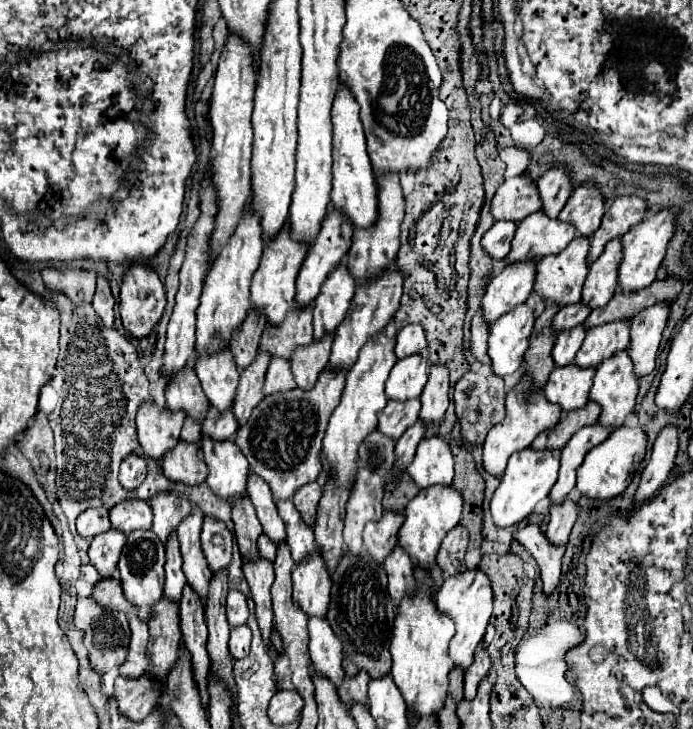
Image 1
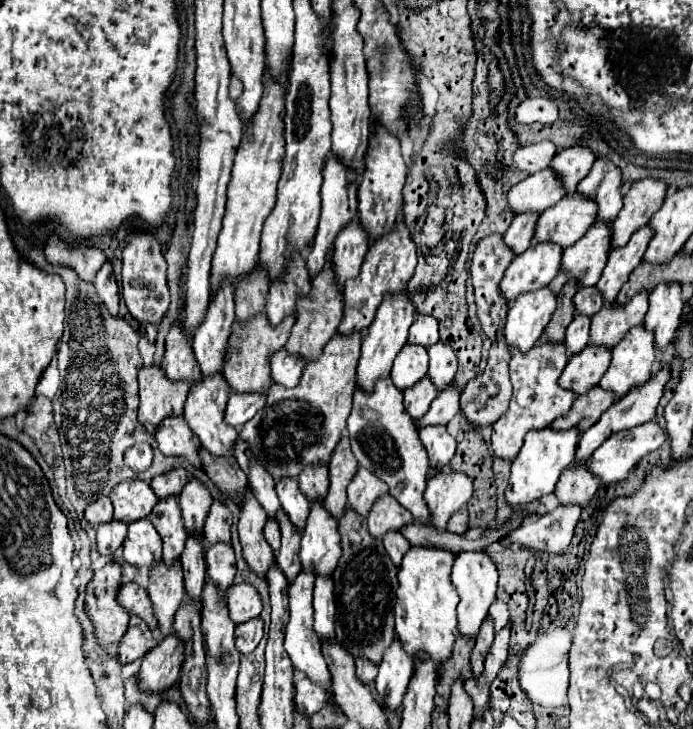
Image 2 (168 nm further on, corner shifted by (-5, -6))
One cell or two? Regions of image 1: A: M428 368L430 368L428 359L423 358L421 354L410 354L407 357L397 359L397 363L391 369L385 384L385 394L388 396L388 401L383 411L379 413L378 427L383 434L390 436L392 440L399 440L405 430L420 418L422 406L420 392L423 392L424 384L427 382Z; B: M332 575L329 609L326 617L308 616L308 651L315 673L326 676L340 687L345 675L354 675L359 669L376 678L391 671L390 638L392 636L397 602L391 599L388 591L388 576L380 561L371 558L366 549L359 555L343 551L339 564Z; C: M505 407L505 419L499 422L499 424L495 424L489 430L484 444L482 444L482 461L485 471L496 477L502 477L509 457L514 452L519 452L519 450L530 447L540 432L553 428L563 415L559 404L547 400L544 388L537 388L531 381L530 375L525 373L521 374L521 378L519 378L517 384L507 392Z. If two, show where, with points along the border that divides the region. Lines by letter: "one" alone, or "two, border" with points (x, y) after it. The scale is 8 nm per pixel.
A: two, border (419, 398), (403, 400), (388, 399)
B: two, border (326, 617), (326, 621), (341, 645), (342, 668), (346, 674)
C: one

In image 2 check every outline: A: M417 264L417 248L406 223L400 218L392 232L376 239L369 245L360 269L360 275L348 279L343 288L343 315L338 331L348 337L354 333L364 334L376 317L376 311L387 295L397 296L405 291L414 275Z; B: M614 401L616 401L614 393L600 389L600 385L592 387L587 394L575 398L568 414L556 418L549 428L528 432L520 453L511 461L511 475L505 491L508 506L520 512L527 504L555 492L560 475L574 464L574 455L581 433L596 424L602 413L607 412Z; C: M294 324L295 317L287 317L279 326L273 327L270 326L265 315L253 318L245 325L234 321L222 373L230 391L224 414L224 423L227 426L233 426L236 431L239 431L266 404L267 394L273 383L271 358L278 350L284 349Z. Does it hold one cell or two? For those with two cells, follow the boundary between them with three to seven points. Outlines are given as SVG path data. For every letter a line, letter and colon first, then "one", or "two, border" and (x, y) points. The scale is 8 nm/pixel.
A: one
B: two, border (549, 428), (551, 427), (555, 430), (576, 428), (581, 432)
C: two, border (230, 393), (258, 393), (266, 397)

